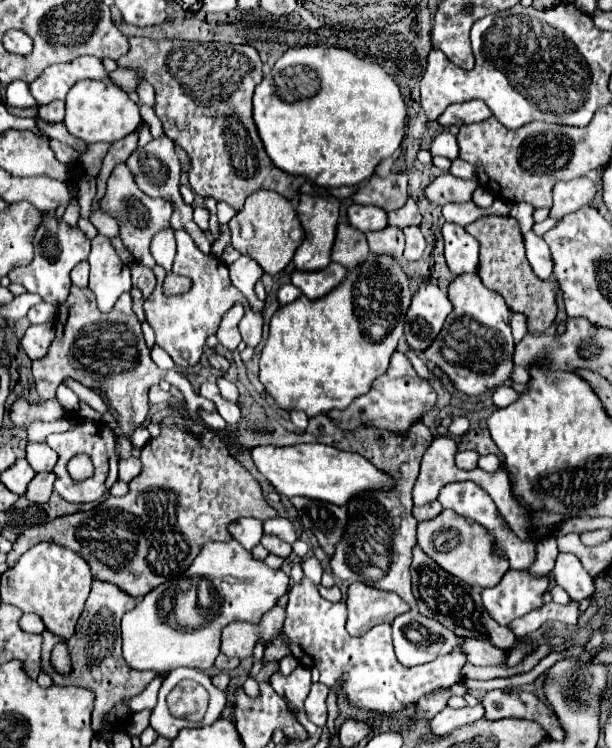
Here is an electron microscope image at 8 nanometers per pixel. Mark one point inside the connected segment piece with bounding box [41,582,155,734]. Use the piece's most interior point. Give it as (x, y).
(95, 648)

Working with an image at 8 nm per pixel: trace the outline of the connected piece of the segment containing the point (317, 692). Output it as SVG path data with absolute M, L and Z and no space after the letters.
M315 682L315 684L311 686L311 692L309 692L307 700L305 700L305 712L307 712L309 720L311 720L313 724L321 726L321 728L323 728L325 722L327 722L327 708L325 708L325 698L327 698L327 694L329 694L329 688L327 688L325 684L321 684L321 682Z

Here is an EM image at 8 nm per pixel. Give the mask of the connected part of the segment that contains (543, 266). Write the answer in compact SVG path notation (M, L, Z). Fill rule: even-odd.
M533 231L525 236L525 251L527 260L533 268L533 272L539 278L551 278L551 270L553 270L553 260L551 260L551 252L543 238L535 236Z

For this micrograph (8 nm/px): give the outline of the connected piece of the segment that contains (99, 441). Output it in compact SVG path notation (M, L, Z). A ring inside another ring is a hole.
M97 422L97 424L91 424L89 428L73 428L69 432L63 432L63 434L51 434L47 436L47 444L59 454L59 460L57 460L57 468L55 468L55 490L67 500L67 502L73 502L73 504L85 504L85 502L95 502L99 500L101 496L107 496L111 486L117 482L117 454L115 454L115 432L103 424L103 422ZM79 452L85 452L93 458L93 466L95 466L95 476L87 482L73 482L71 476L67 474L67 462L69 458L73 458L75 454Z

